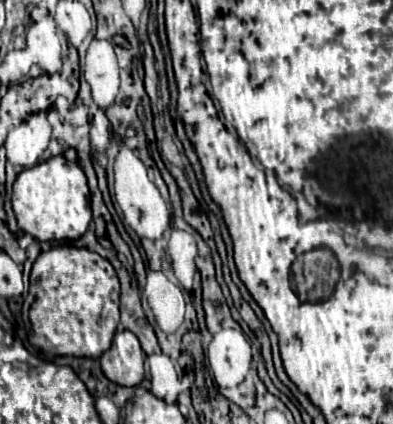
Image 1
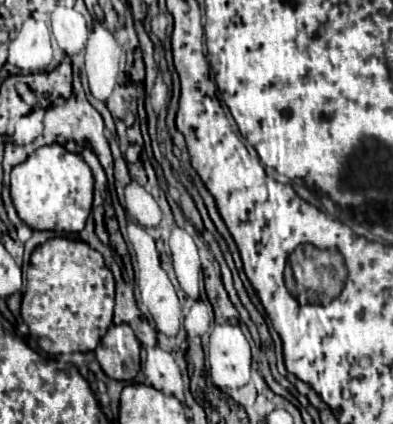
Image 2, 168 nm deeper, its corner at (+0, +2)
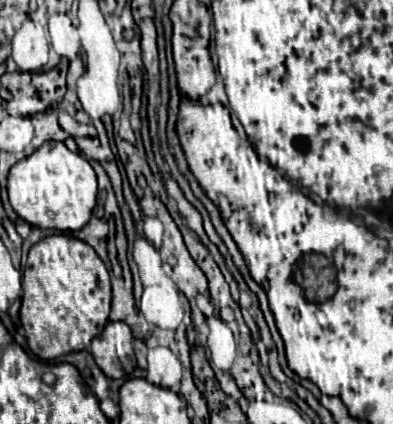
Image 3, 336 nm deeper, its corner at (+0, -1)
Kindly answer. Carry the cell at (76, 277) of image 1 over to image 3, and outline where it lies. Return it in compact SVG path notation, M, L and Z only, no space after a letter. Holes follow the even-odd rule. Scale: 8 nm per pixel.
M56 234L56 236L46 236L38 244L34 244L30 248L28 264L22 274L22 290L24 294L22 294L20 307L20 322L26 330L28 348L42 360L54 360L60 354L66 354L70 350L74 352L86 350L94 340L94 336L98 336L98 332L102 332L102 328L108 322L110 300L112 300L108 270L104 262L98 258L98 254L94 252L94 248L78 238Z

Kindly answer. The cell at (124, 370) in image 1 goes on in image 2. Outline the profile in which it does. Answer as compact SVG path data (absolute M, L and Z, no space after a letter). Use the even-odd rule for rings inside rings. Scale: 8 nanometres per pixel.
M112 325L96 347L102 371L118 381L132 381L140 371L140 341L130 325Z

